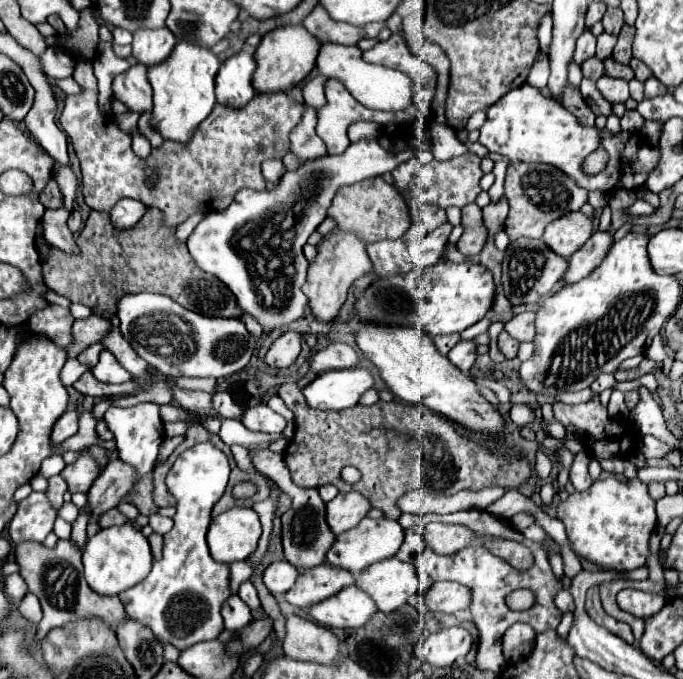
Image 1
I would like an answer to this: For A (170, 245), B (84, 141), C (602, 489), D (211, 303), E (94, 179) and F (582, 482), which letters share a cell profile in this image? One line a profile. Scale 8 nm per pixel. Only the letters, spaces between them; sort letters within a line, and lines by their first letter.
A D
B E
C
F

